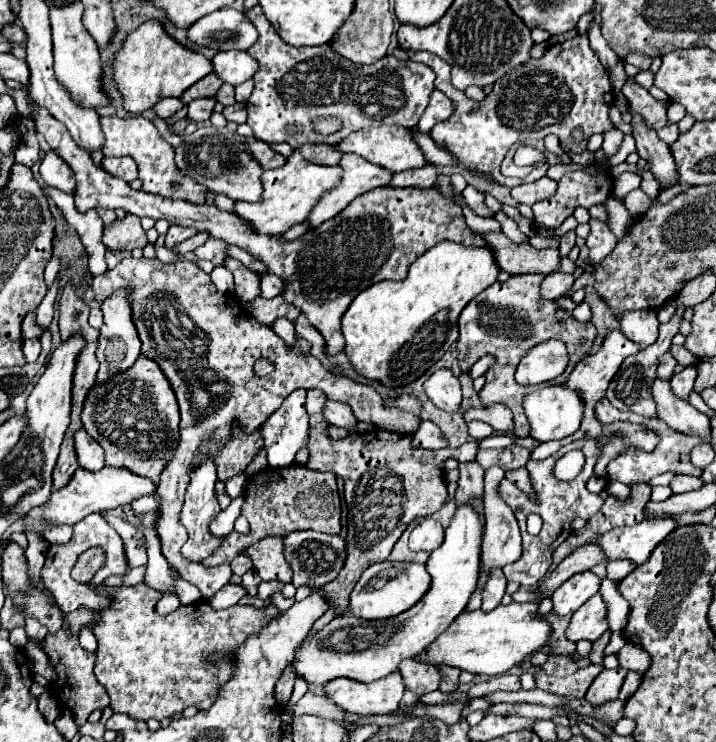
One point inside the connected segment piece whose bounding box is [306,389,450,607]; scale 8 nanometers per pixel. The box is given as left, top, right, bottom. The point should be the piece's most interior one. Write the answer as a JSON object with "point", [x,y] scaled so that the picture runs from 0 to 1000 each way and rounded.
{"point":[542,650]}

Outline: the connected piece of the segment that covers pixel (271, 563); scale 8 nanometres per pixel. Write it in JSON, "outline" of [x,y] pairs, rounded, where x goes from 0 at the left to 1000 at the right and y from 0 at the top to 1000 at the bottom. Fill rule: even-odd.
{"outline":[[[369,724],[360,732],[344,737],[338,745],[352,753],[352,767],[366,783],[405,786],[408,767],[397,753],[397,724]]]}

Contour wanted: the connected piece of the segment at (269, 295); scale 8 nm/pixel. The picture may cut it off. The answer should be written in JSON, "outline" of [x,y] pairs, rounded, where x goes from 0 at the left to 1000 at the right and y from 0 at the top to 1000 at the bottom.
{"outline":[[[377,368],[366,373],[366,400],[369,403],[383,403],[383,400],[394,398],[397,389],[399,389],[399,384],[397,384],[397,379],[391,373],[377,371]]]}

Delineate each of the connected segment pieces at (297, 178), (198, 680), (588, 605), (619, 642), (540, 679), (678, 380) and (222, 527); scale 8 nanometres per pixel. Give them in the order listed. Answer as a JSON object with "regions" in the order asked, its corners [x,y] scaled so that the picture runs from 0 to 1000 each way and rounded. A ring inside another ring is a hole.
{"regions":[[[[413,201],[397,225],[391,228],[380,228],[380,230],[369,230],[369,236],[363,239],[363,244],[369,247],[369,257],[366,257],[366,268],[363,274],[346,274],[346,271],[330,271],[327,274],[327,287],[341,295],[344,301],[352,303],[352,309],[363,317],[394,317],[397,311],[402,311],[408,303],[422,301],[433,282],[441,276],[441,271],[464,252],[469,252],[475,247],[475,236],[478,228],[469,225],[453,225],[453,222],[439,222],[433,217],[427,217],[419,204]]],[[[201,786],[176,794],[140,791],[140,799],[154,805],[154,815],[137,821],[137,834],[128,848],[140,864],[131,910],[137,920],[148,926],[156,958],[176,961],[196,972],[226,972],[265,950],[291,956],[304,937],[304,926],[321,915],[327,902],[327,891],[313,883],[388,829],[380,815],[372,821],[327,815],[302,823],[293,821],[288,809],[278,814],[278,829],[274,813],[253,815],[240,829],[221,829],[215,818],[226,799]],[[293,880],[304,880],[310,888],[291,894],[288,885]]],[[[832,799],[827,807],[821,807],[796,834],[796,842],[791,848],[791,861],[804,867],[810,861],[832,864],[844,850],[849,848],[846,840],[846,813],[841,810],[841,802]]],[[[867,850],[855,852],[851,867],[844,876],[844,884],[859,881],[874,868],[874,865],[874,861],[869,858]]],[[[821,896],[816,902],[807,902],[802,910],[793,910],[793,912],[785,912],[785,915],[768,915],[757,902],[749,902],[746,907],[746,915],[749,915],[749,926],[757,929],[757,931],[768,931],[768,934],[777,934],[777,937],[785,937],[785,939],[816,939],[824,920],[830,918],[830,912],[841,904],[844,899],[841,896]]],[[[969,492],[955,495],[950,503],[944,503],[944,505],[936,511],[939,527],[941,527],[947,535],[958,538],[961,530],[966,527],[966,522],[969,522],[969,511],[972,511],[972,495],[969,495]]],[[[338,667],[330,670],[330,673],[324,673],[324,678],[304,691],[304,697],[293,705],[296,721],[321,721],[321,718],[324,718],[327,702],[330,702],[332,694],[335,694],[335,683],[338,683],[335,678],[338,678]]]]}

